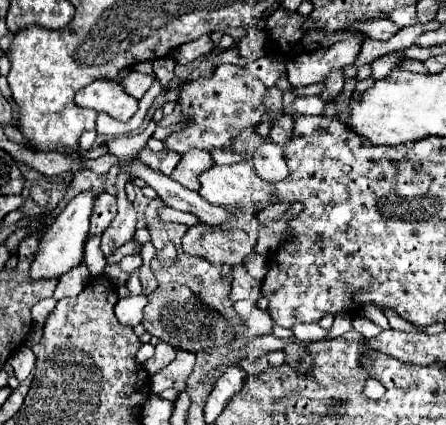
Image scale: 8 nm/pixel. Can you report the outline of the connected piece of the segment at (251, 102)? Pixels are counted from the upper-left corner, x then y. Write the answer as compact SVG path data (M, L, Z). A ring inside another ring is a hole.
M221 64L215 68L211 78L197 78L193 82L181 84L179 102L183 112L189 114L191 124L187 126L187 130L169 136L165 140L165 148L179 154L185 154L193 146L203 150L217 146L227 148L239 130L257 126L261 122L261 116L265 112L265 106L261 104L265 90L267 88L263 86L263 82L253 78L243 66L237 64Z

